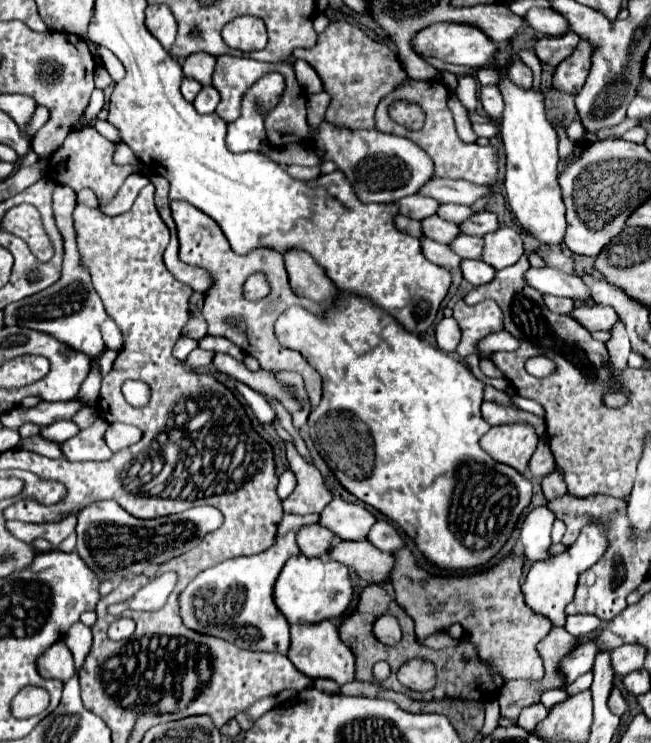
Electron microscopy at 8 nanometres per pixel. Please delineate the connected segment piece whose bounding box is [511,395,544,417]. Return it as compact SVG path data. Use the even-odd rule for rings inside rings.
M514 395L511 397L514 405L521 410L533 413L537 416L544 416L544 409L536 401L521 397L519 395Z

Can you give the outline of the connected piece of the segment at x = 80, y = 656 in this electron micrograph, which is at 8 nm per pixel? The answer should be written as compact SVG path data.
M76 622L66 632L64 642L72 653L76 670L79 670L90 651L90 646L92 646L93 636L90 634L90 628L84 626L82 622Z

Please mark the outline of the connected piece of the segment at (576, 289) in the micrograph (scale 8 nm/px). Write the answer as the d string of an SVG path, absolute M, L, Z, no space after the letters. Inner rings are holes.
M530 268L526 272L526 280L532 288L540 290L542 294L566 296L580 302L592 300L586 284L578 276L564 274L562 270L556 270L556 268Z

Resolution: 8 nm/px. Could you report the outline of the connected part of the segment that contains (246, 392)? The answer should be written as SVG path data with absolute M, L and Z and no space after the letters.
M240 382L236 384L236 388L238 388L240 394L246 398L246 402L250 404L252 412L256 414L256 418L258 418L260 422L264 422L264 424L272 424L272 422L278 420L274 408L270 406L270 402L268 402L264 396L260 396L258 392L254 392L252 388L248 388L246 384L240 384Z

